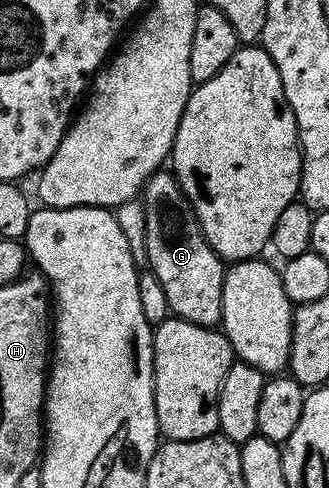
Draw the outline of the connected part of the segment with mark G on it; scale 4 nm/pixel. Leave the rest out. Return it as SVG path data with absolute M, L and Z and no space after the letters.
M169 170L154 172L145 183L141 201L146 216L146 261L167 294L170 313L201 327L216 329L221 323L226 265L211 250L196 221L181 218L188 215L189 207L177 186L177 177Z

